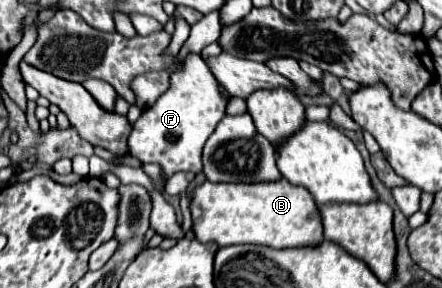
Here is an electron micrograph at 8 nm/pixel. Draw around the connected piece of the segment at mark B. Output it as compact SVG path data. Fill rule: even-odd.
M280 178L276 182L252 184L216 184L202 182L190 196L192 230L200 242L230 244L262 244L270 248L298 248L322 242L320 212L314 198L302 186L294 186Z

